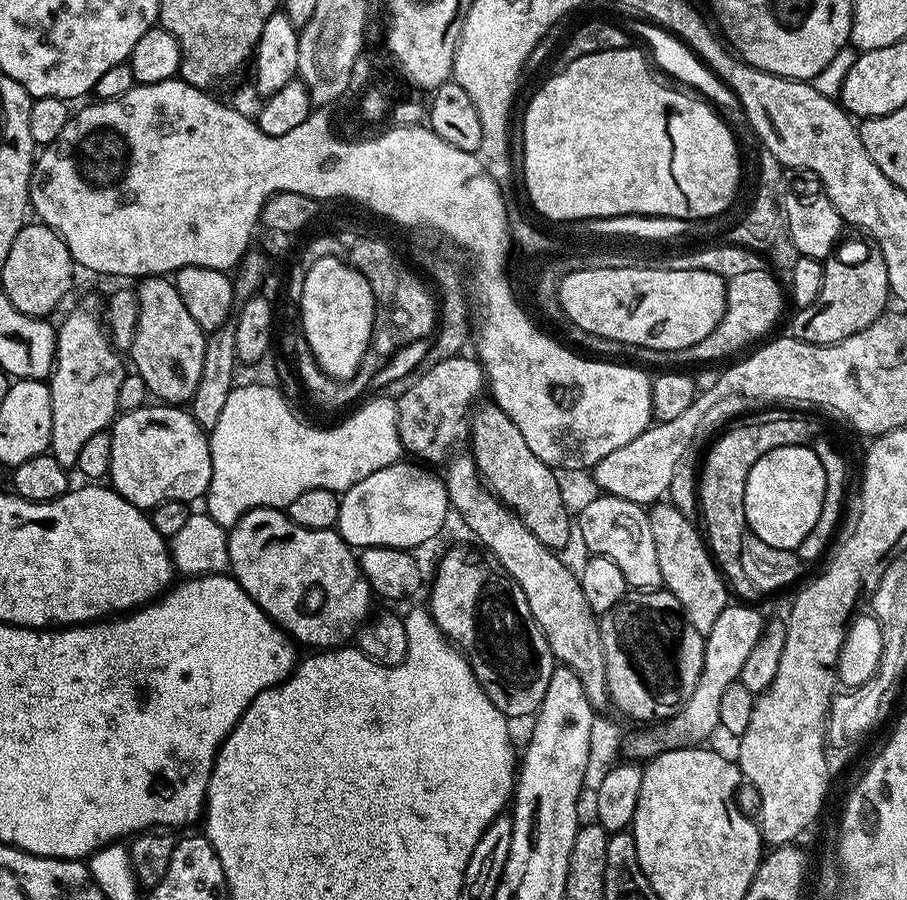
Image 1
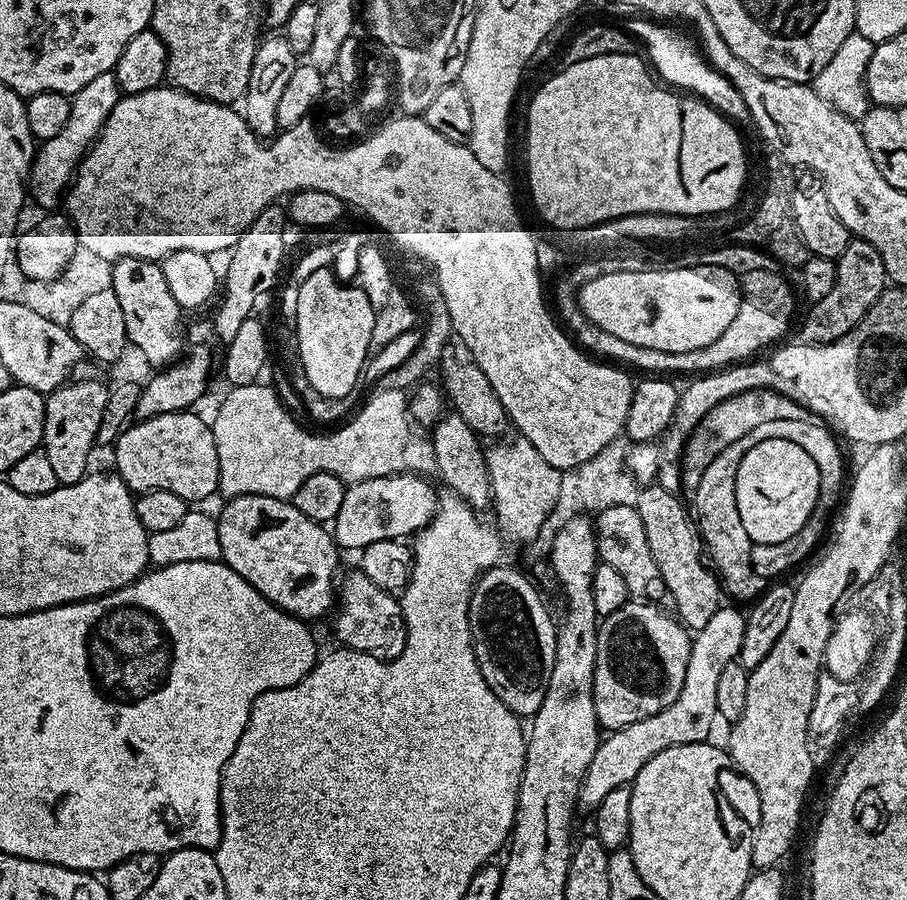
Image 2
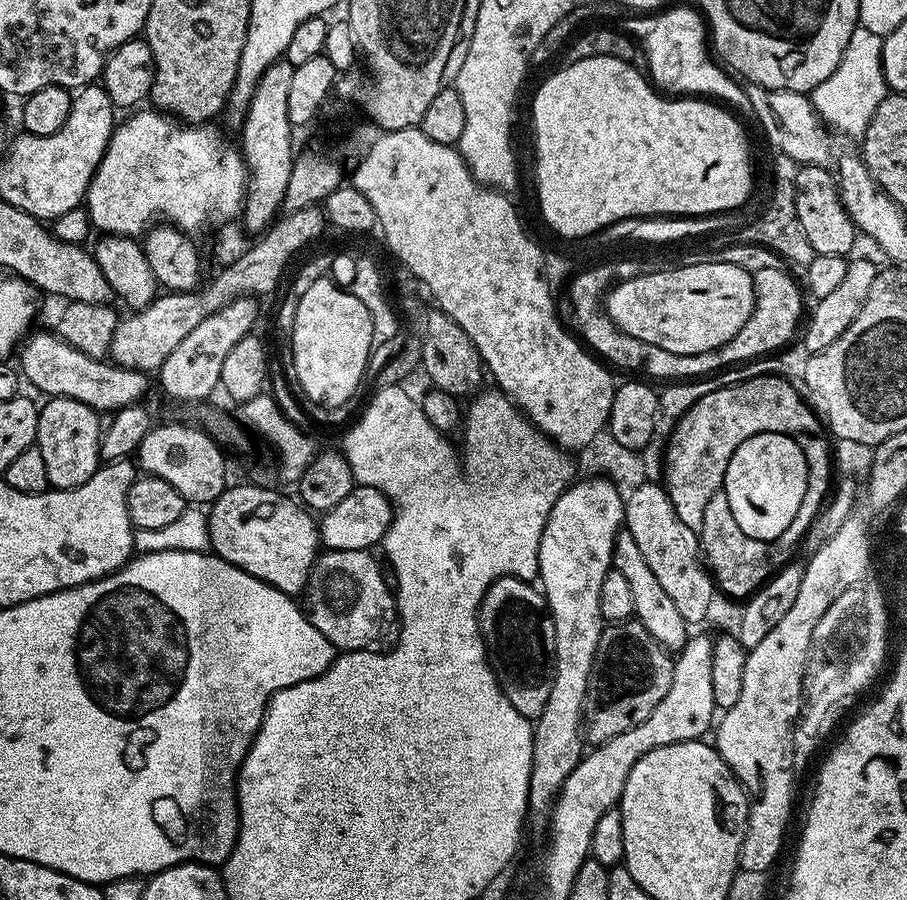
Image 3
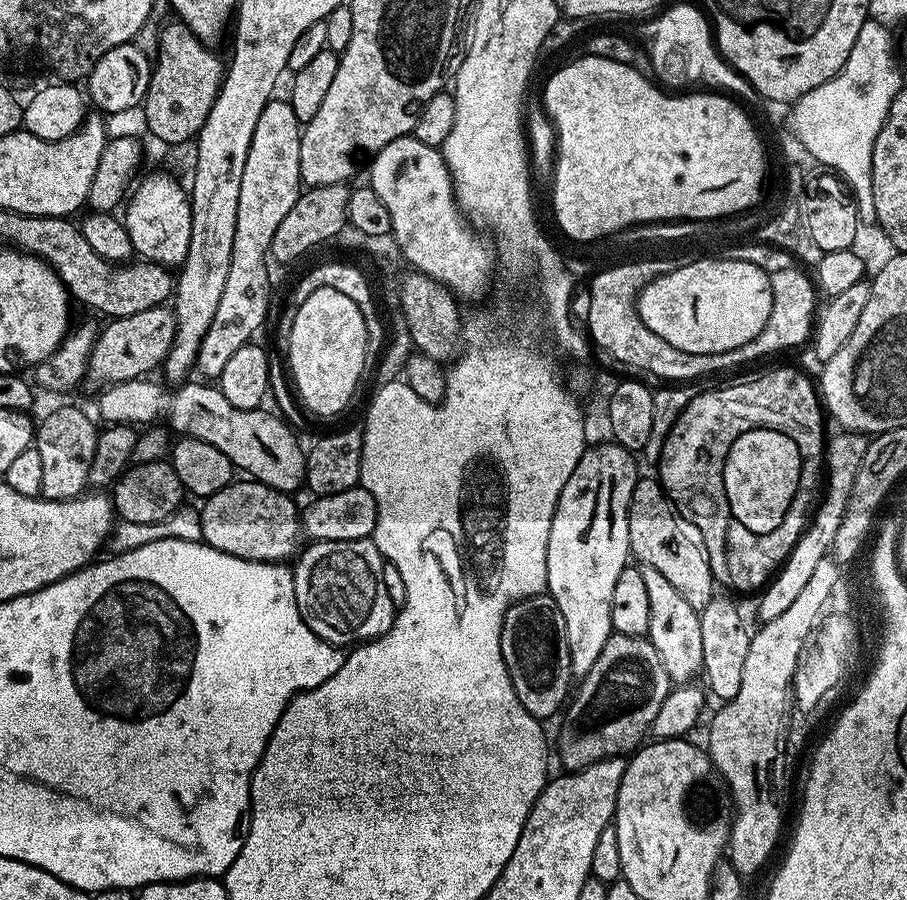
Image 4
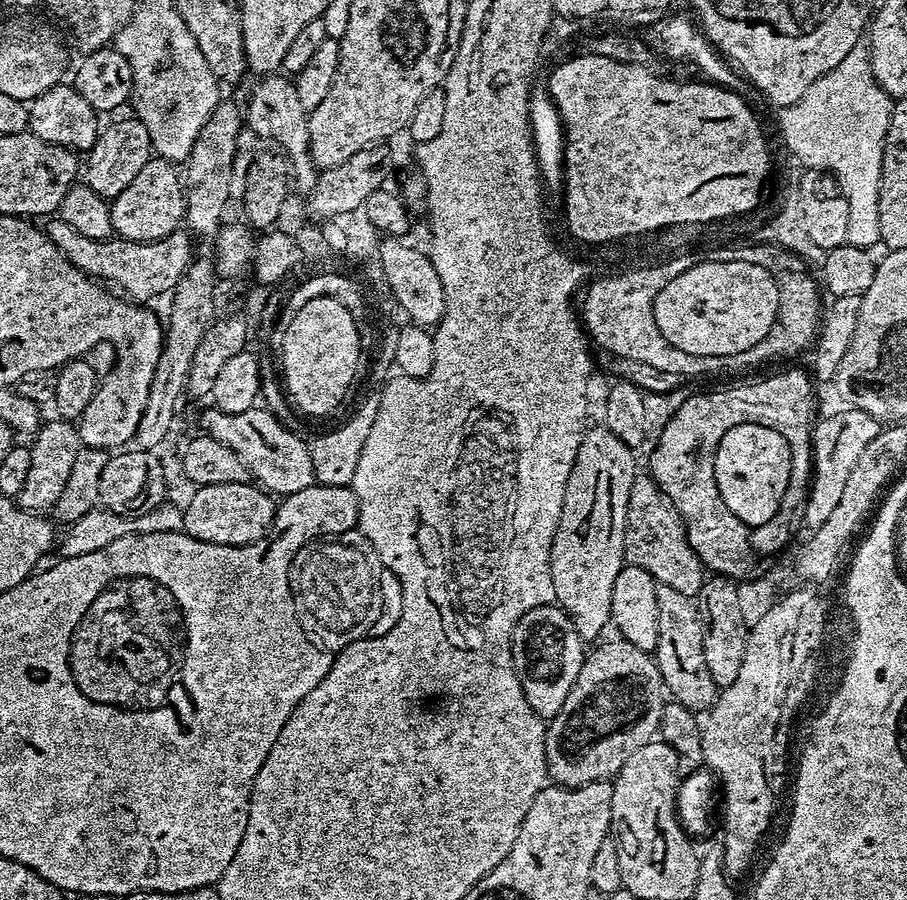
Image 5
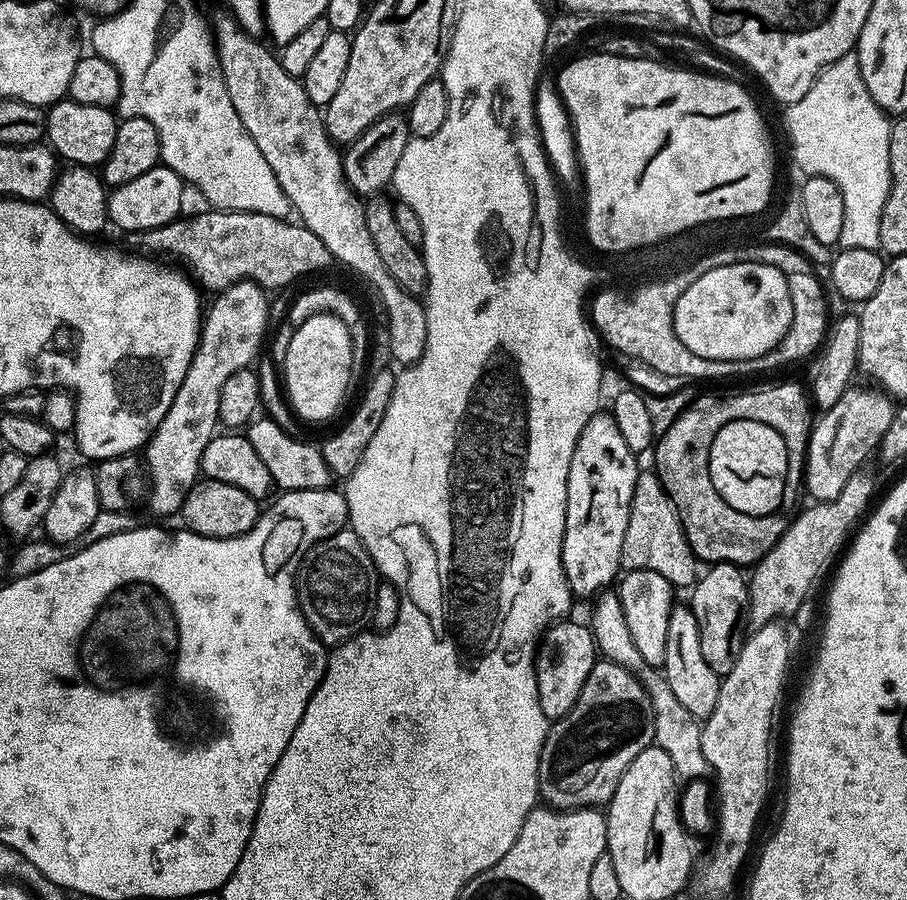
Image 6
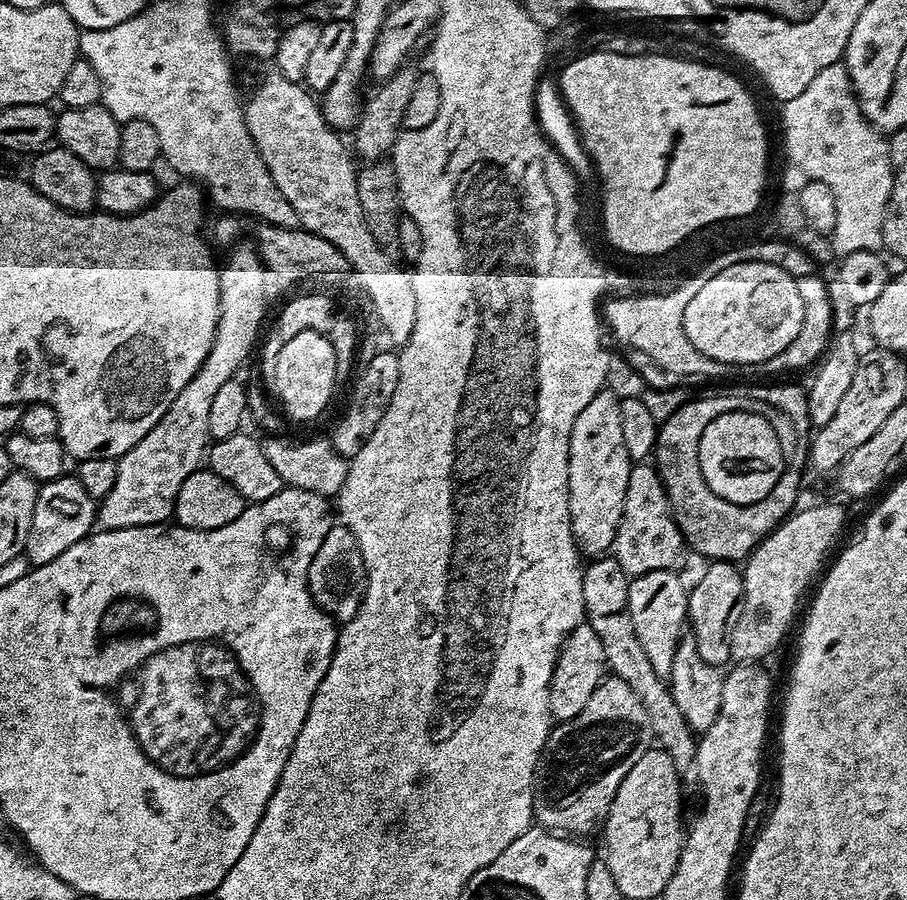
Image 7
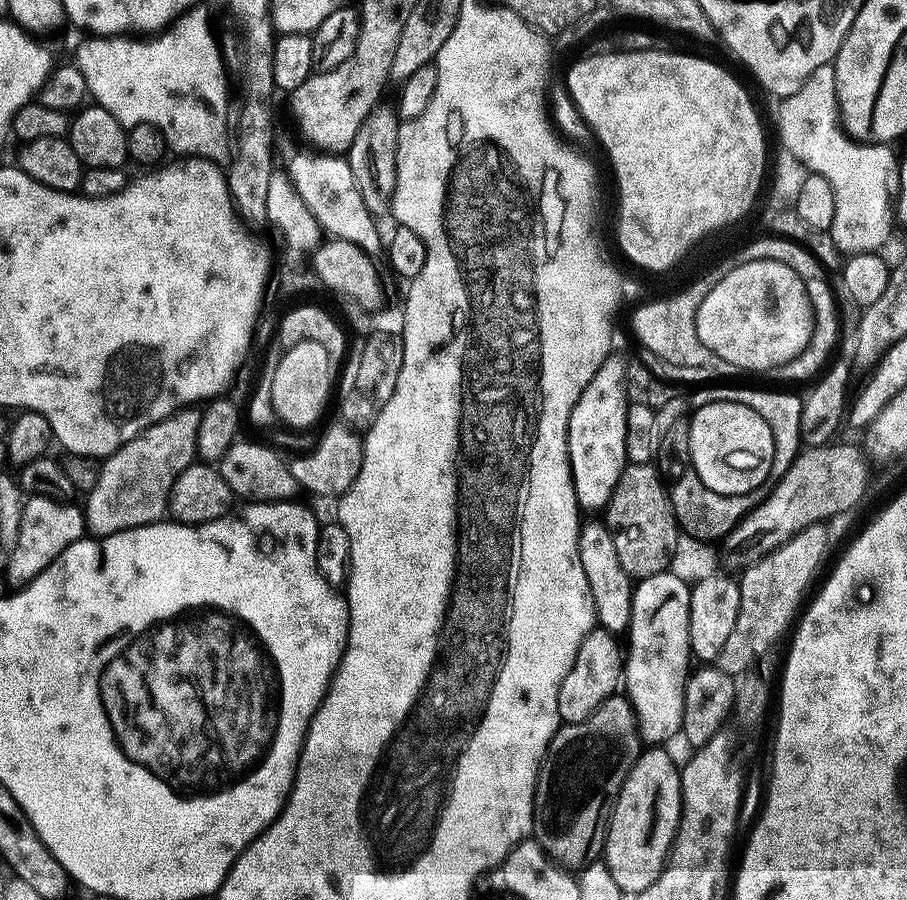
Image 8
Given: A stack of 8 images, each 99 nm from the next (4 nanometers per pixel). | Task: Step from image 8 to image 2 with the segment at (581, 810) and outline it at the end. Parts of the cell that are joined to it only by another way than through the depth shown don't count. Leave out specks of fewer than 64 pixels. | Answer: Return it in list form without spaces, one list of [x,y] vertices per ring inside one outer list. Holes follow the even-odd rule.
[[[643,598],[629,599],[614,614],[603,617],[596,630],[596,669],[594,670],[594,710],[596,722],[604,730],[625,728],[642,718],[650,718],[678,694],[682,694],[682,682],[686,682],[686,666],[690,662],[692,636],[671,611],[663,612],[661,605]]]

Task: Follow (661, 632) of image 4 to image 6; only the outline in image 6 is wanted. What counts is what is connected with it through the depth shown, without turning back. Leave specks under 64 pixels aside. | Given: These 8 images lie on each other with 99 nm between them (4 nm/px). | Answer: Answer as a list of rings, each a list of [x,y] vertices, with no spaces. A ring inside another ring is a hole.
[[[673,607],[670,614],[670,624],[666,626],[666,650],[664,651],[664,676],[670,682],[670,690],[674,690],[674,698],[690,710],[697,718],[706,718],[714,710],[720,693],[721,677],[710,670],[702,655],[702,642],[700,641],[700,627],[698,618],[694,618],[691,607]]]

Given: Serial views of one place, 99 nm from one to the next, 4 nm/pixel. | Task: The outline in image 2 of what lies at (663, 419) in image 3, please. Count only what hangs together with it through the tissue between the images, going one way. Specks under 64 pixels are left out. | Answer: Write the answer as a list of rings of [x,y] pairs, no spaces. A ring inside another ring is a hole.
[[[758,361],[742,362],[738,365],[697,377],[693,379],[696,381],[679,391],[678,406],[675,407],[674,416],[658,444],[659,462],[655,483],[660,488],[676,492],[681,487],[683,454],[688,439],[699,422],[703,420],[705,414],[724,401],[724,399],[756,388],[770,388],[788,398],[798,398],[798,386],[795,386],[794,382],[789,382],[786,378],[780,377],[778,372],[772,368],[771,363]]]

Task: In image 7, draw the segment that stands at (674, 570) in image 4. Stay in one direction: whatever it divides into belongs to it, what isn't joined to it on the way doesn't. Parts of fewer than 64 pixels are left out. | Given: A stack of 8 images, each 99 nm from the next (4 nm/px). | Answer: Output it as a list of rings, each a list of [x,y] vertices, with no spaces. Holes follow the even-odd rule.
[[[648,462],[633,463],[626,482],[626,498],[622,506],[616,537],[611,546],[614,559],[630,578],[647,572],[667,572],[675,569],[684,556],[686,543],[672,516],[671,502],[660,473]]]

